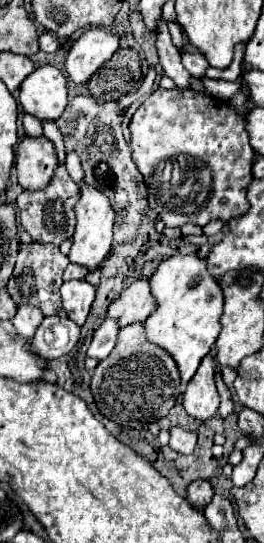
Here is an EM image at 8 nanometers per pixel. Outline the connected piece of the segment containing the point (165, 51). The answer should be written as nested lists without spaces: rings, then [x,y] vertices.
[[[159,21],[159,35],[157,35],[157,49],[159,49],[159,61],[163,67],[163,73],[175,81],[179,89],[189,89],[189,71],[181,63],[181,53],[173,45],[171,35],[167,31],[167,23]]]

